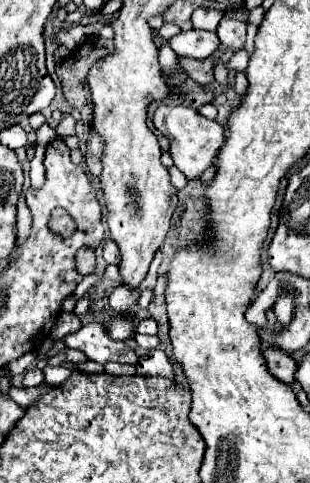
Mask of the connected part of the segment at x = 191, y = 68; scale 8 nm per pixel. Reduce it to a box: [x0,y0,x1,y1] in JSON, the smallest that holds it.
[179,56,219,86]

